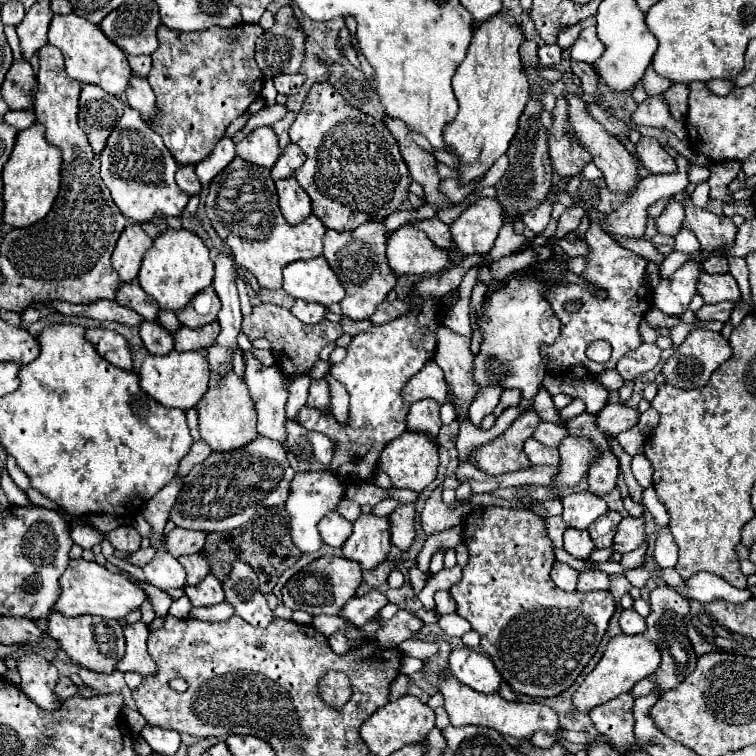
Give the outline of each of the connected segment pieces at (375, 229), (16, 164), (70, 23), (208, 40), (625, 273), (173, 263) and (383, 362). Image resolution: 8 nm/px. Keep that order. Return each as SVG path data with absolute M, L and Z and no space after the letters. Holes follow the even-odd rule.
M366 222L352 232L326 230L324 234L322 254L328 260L330 268L336 272L340 280L342 280L342 272L348 272L346 282L344 282L346 296L340 304L342 304L344 316L350 320L370 320L370 316L376 312L376 308L384 302L384 298L396 284L396 276L388 268L386 256L384 256L386 236L388 232L378 222Z
M40 122L16 136L10 160L4 166L4 224L24 228L40 222L52 208L60 192L60 150L44 140L44 126Z
M56 14L50 22L48 42L52 46L60 48L60 52L64 54L66 72L70 78L78 80L80 84L96 84L112 96L122 96L126 92L126 88L130 84L130 74L132 74L128 58L114 42L110 42L102 34L102 30L96 24L84 20L76 14L66 14L66 16Z
M160 24L156 34L160 46L152 54L152 70L148 74L148 82L156 94L156 104L162 116L152 130L162 136L166 148L172 152L178 164L198 164L200 160L204 160L212 152L214 144L222 138L226 128L238 116L242 116L248 110L248 106L260 96L264 76L254 62L254 46L256 38L262 34L264 28L260 24L242 24L236 28L214 26L204 32L180 36L164 24Z
M590 224L584 240L590 246L590 254L588 254L588 268L584 270L582 276L591 285L604 288L608 292L608 300L600 300L600 298L592 296L588 290L584 290L578 284L554 284L546 292L548 302L552 304L554 312L562 320L562 336L552 346L544 346L544 350L542 350L542 356L552 358L552 362L548 364L550 372L568 370L572 364L584 364L592 374L600 374L608 368L616 368L618 360L626 352L636 350L642 344L638 326L640 326L640 320L646 314L646 310L652 306L650 290L644 286L644 280L642 280L644 268L646 268L646 260L642 256L622 248L612 236L602 232L602 228L598 228L596 224ZM568 302L576 302L580 308L574 312L568 312L566 310ZM594 340L610 342L612 356L608 362L596 364L596 362L588 360L586 348Z
M168 228L166 232L162 232L154 240L152 248L144 254L138 274L138 284L142 286L142 290L158 302L160 310L172 312L182 310L200 290L208 288L212 280L214 280L214 262L210 258L208 248L196 234L184 228L178 230Z
M418 300L408 314L352 338L346 358L332 366L332 376L350 392L348 428L340 426L330 414L320 414L308 406L300 410L300 424L304 428L324 432L332 438L336 450L330 464L332 472L348 474L352 480L366 480L366 476L374 472L384 444L406 432L406 414L410 406L400 398L400 390L416 372L420 372L426 360L434 356L434 332L438 326L438 302Z

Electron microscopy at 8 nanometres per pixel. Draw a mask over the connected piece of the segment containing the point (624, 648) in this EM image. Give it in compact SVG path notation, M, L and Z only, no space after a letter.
M620 634L620 636L610 638L610 642L604 650L604 656L596 664L596 668L584 678L584 682L578 686L578 690L572 696L574 710L580 714L588 714L592 708L624 694L624 692L630 692L634 688L634 684L638 680L650 676L658 668L658 664L660 664L660 652L654 646L654 642L650 642L646 636Z

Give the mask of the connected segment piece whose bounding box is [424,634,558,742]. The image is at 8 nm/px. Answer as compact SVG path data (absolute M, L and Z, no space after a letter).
M429 634L428 640L438 645L438 654L428 658L428 666L424 668L428 672L428 682L438 686L438 690L444 696L444 708L450 716L450 722L454 726L466 726L466 724L478 724L478 726L488 726L498 730L500 734L508 736L508 738L516 738L516 740L530 740L536 732L556 732L558 730L558 716L552 708L548 708L546 704L538 704L538 702L508 702L498 694L492 696L484 696L482 692L472 692L472 688L460 684L454 676L450 676L446 682L438 682L438 670L444 668L448 670L448 654L450 654L450 644L445 642L441 637Z

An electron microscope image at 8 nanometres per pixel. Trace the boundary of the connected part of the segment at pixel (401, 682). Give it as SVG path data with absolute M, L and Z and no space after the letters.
M400 674L400 676L394 680L392 688L390 688L390 700L396 700L396 698L404 696L404 694L406 694L406 690L408 690L408 684L410 684L410 676Z

